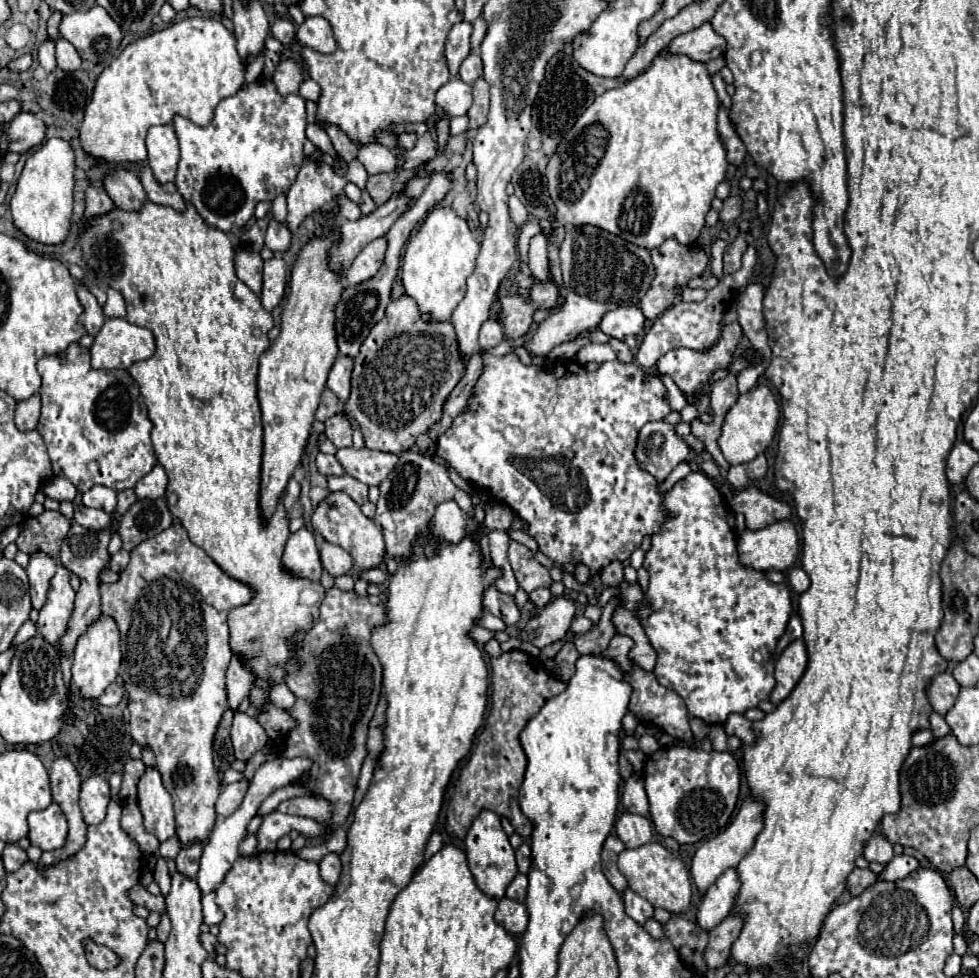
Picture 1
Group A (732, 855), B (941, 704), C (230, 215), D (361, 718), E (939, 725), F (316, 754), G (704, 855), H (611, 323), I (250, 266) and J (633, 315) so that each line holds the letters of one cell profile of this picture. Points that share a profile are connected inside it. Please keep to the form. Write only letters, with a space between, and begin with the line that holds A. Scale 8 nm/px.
A G
B
C
D F
E
H J
I

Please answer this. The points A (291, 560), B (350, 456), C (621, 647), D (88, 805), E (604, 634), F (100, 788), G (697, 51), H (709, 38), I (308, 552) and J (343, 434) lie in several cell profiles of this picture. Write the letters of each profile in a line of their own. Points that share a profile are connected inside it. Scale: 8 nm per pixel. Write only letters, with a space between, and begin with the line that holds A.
A I
B
C
D F
E
G H
J

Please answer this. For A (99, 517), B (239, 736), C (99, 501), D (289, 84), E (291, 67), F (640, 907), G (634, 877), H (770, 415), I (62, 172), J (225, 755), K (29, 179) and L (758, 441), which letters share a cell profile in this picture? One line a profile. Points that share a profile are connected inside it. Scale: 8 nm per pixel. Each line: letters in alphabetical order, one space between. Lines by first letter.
A
B
C
D E
F
G
H L
I K
J

